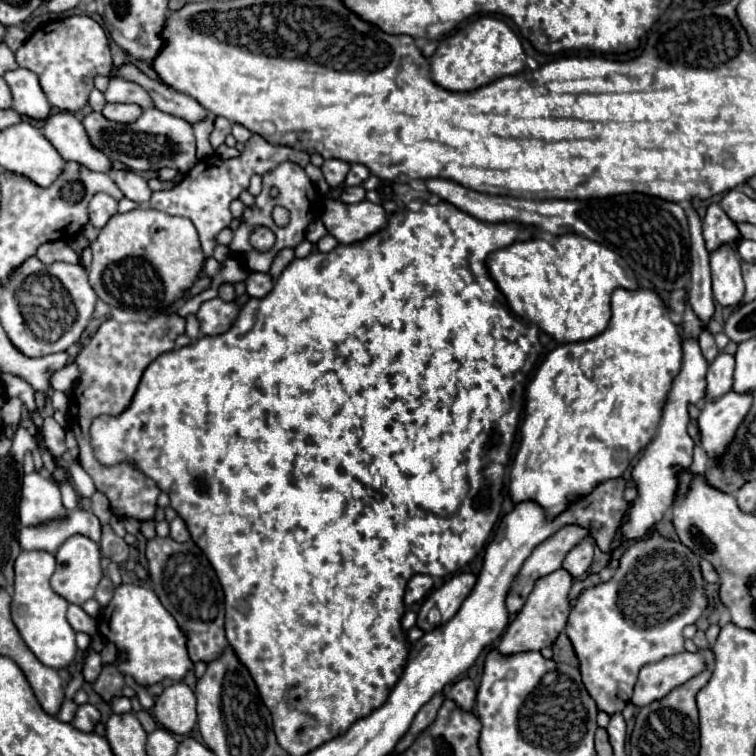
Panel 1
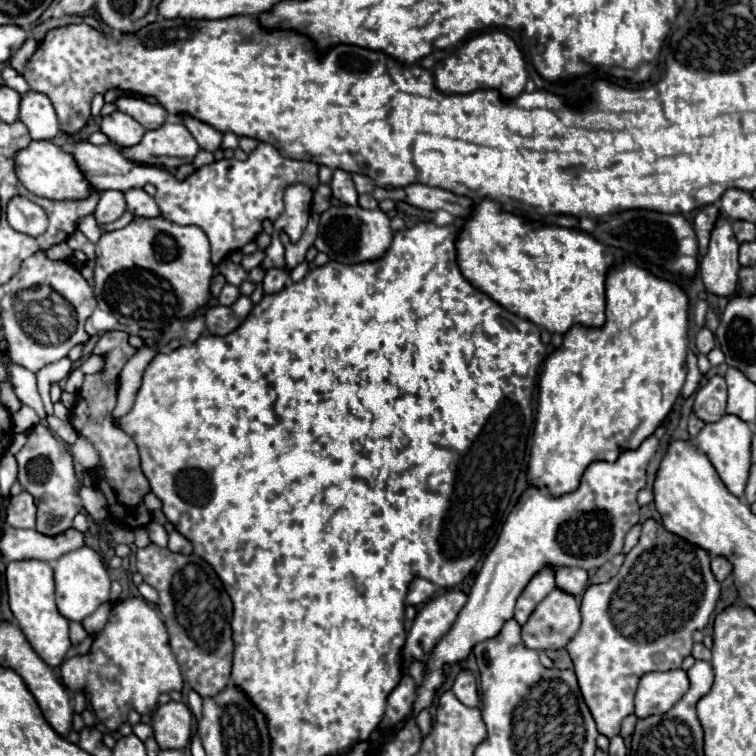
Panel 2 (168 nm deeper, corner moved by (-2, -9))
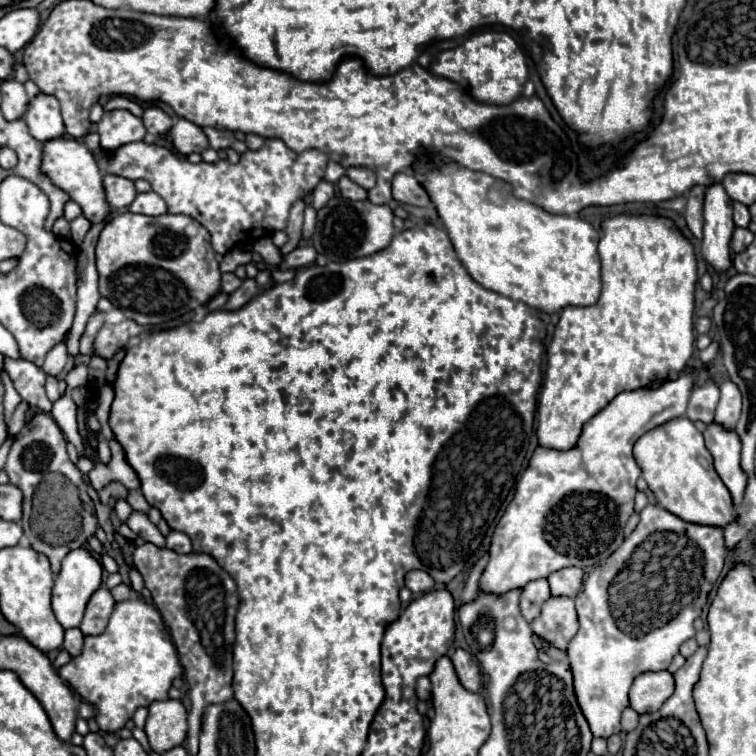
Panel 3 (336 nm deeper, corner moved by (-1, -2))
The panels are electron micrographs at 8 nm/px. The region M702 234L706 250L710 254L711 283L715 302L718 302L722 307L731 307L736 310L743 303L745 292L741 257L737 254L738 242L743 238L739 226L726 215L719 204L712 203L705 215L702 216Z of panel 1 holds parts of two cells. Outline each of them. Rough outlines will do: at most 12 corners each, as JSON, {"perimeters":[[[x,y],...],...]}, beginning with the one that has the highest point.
{"perimeters":[[[716,203],[702,216],[709,254],[724,245],[737,250],[743,238]],[[728,245],[710,254],[715,302],[736,310],[745,283]]]}

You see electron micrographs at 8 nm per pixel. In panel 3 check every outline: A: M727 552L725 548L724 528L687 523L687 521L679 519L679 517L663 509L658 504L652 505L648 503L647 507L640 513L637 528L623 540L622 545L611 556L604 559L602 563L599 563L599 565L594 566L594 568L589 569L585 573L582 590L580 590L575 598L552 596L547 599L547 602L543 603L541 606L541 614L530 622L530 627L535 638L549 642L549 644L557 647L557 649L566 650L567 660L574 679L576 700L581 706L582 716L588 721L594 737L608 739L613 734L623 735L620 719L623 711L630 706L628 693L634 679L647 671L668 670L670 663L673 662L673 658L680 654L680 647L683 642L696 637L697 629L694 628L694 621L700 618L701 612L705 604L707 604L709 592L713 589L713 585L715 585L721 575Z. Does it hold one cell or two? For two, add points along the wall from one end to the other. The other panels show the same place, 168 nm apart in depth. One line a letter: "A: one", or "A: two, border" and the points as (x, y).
A: two, border (574, 598), (578, 628), (568, 641), (566, 649)

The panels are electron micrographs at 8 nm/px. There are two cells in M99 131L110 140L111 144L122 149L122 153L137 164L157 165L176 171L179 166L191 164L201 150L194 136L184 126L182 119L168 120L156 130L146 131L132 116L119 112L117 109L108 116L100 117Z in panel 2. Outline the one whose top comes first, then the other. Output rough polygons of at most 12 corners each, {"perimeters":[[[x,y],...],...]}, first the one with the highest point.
{"perimeters":[[[117,109],[100,117],[99,131],[111,144],[131,148],[145,128]],[[182,119],[146,131],[122,153],[176,171],[201,150]]]}

